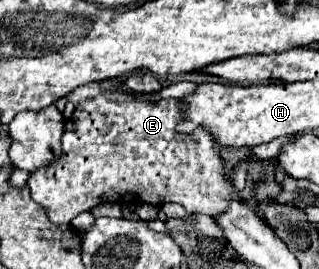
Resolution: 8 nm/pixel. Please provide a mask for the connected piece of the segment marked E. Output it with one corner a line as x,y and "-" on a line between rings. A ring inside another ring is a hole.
103,91
95,99
83,99
75,105
71,119
65,123
65,133
61,137
61,157
51,161
47,167
39,167
31,173
27,185
31,189
31,199
39,203
51,223
71,223
83,211
93,209
101,203
119,203
119,205
139,205
149,203
161,207
163,203
179,203
189,213
221,213
225,209
225,197
237,197
243,201
237,191
231,187
219,149
213,145
205,129
195,129
191,135
175,133
175,125
181,119
183,103
179,99
163,99
157,103
137,101
131,93
125,91

